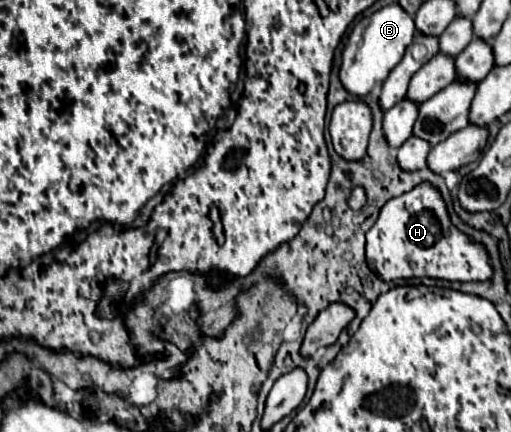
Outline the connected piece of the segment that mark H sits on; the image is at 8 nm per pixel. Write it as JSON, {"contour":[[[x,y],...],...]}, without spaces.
{"contour":[[[428,182],[384,204],[376,224],[366,232],[366,262],[384,282],[424,276],[448,282],[492,278],[484,246],[470,242],[466,234],[450,222],[440,192]]]}

